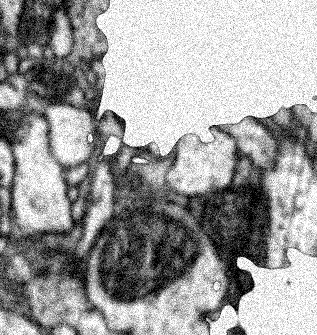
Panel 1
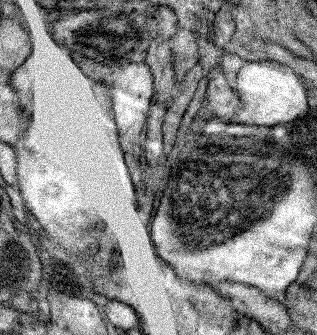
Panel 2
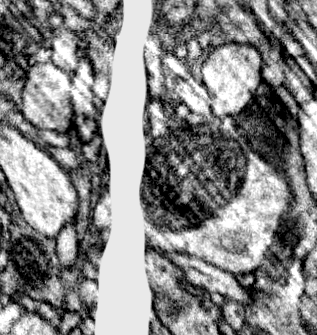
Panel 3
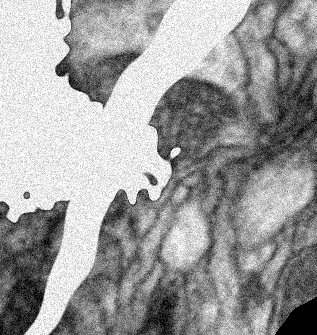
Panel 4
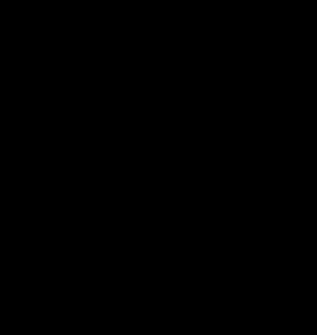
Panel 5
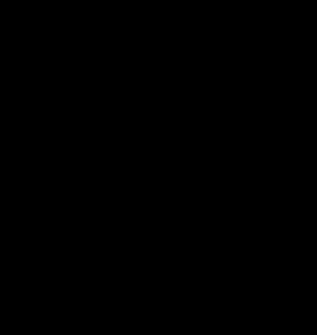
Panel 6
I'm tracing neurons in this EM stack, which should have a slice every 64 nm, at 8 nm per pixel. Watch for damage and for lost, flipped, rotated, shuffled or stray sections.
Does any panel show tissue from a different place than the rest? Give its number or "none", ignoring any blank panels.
none

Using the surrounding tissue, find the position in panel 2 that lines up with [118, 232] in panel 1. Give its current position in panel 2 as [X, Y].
[182, 187]

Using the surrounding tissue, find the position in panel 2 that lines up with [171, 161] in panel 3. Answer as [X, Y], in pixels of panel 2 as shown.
[204, 175]

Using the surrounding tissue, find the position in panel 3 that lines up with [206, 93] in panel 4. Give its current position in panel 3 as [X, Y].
[190, 216]

